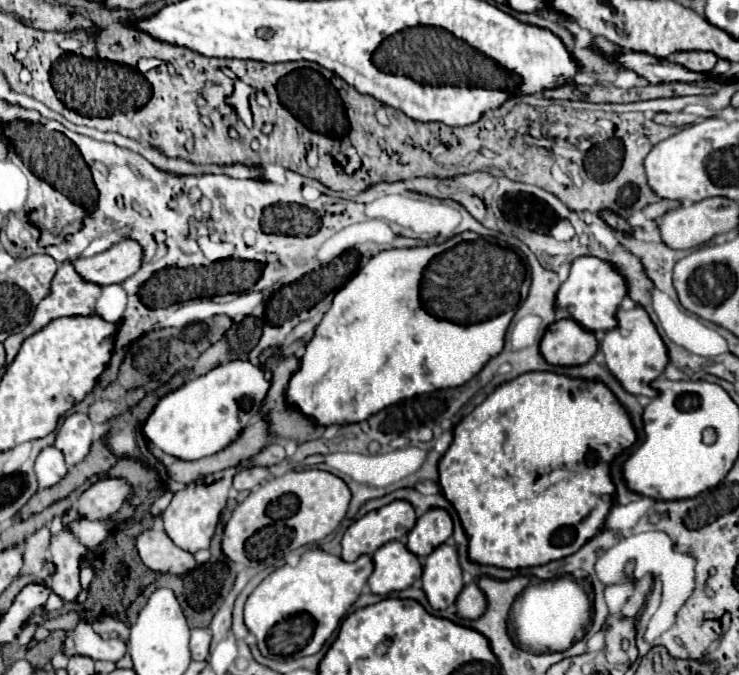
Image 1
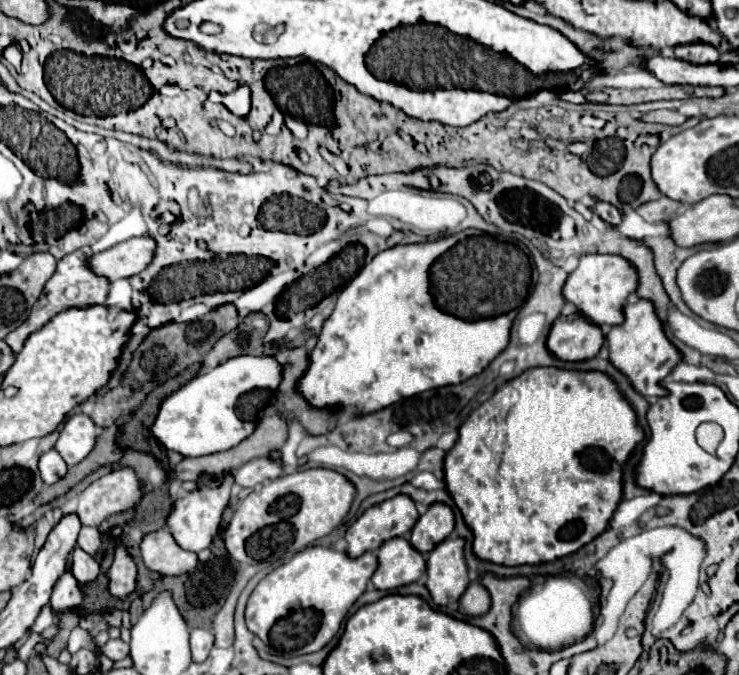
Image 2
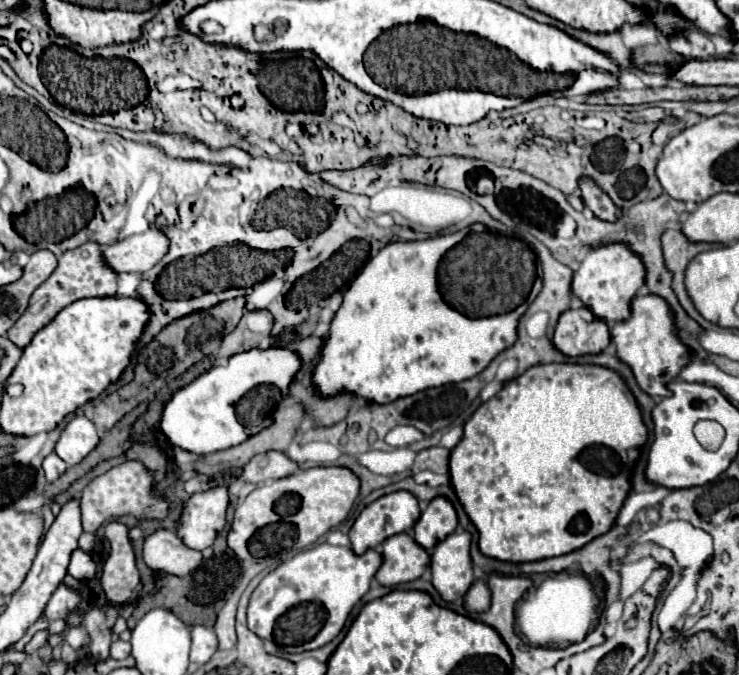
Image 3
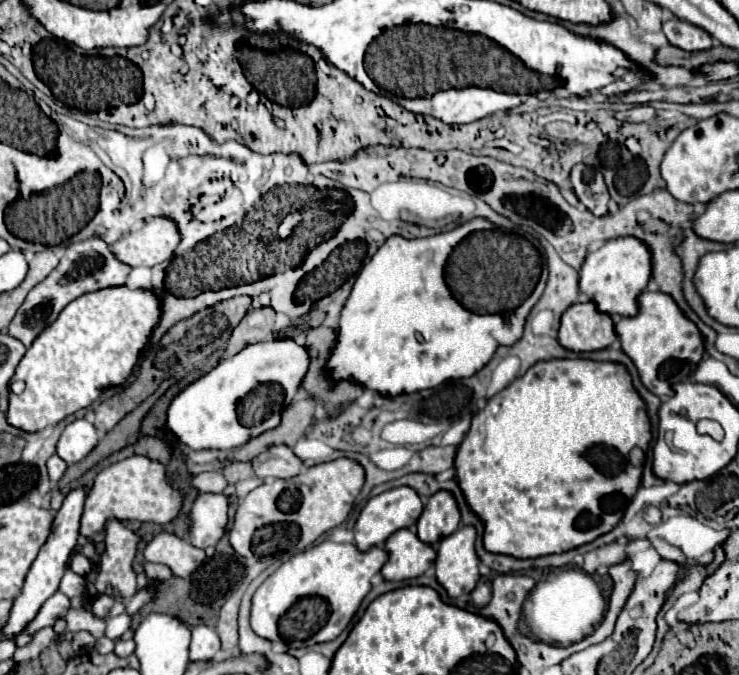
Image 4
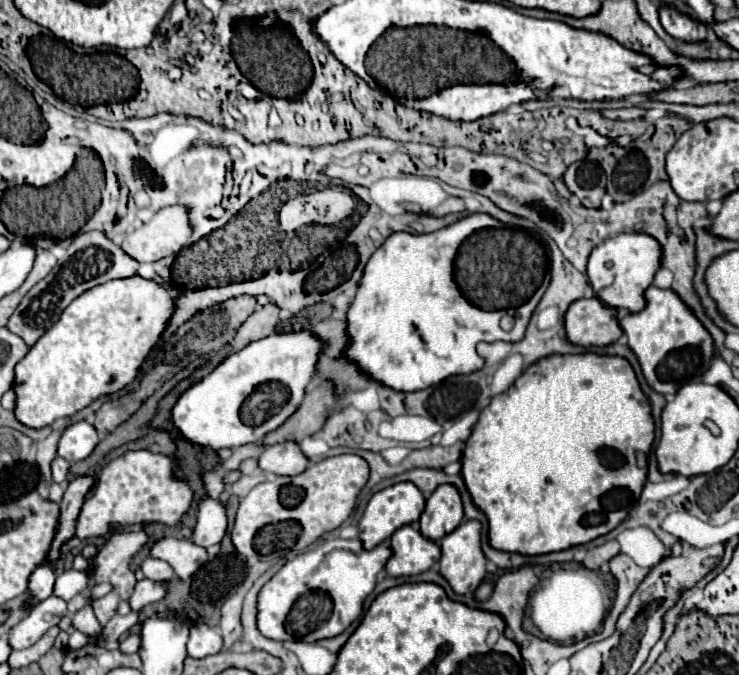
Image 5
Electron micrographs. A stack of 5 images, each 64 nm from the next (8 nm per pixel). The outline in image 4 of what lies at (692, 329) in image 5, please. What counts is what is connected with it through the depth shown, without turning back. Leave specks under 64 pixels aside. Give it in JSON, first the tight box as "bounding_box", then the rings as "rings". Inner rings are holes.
{"bounding_box":[616,290,704,396],"rings":[[[660,290],[642,292],[638,300],[640,300],[640,312],[632,318],[620,318],[616,324],[616,332],[622,340],[622,350],[632,358],[632,362],[636,364],[636,368],[640,372],[644,386],[650,392],[654,392],[656,396],[672,396],[672,386],[678,382],[690,382],[690,376],[694,374],[694,370],[702,362],[702,358],[704,358],[704,336],[700,334],[696,324],[682,314],[682,310],[672,300],[670,294],[664,294]]]}

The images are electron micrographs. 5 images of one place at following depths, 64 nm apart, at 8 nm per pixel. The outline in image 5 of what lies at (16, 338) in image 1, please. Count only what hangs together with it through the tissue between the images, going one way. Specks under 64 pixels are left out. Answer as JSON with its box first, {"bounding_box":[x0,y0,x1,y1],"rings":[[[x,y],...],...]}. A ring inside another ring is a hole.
{"bounding_box":[8,230,140,346],"rings":[[[92,230],[78,234],[72,244],[66,248],[64,256],[58,260],[56,268],[40,280],[18,304],[14,314],[8,320],[8,328],[16,332],[28,346],[34,346],[38,338],[60,320],[60,314],[64,308],[76,300],[82,292],[114,278],[124,278],[124,276],[134,276],[138,270],[140,262],[136,262],[132,256],[128,256],[118,244],[114,244],[104,232]]]}

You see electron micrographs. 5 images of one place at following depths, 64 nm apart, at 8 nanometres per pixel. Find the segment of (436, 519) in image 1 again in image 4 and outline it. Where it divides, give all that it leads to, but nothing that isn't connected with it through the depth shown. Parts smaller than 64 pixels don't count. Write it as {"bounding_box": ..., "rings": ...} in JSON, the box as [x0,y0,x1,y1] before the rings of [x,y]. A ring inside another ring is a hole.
{"bounding_box":[418,490,460,544],"rings":[[[448,490],[436,492],[420,520],[418,520],[418,538],[426,544],[438,544],[444,536],[450,536],[460,524],[460,510],[456,498]]]}

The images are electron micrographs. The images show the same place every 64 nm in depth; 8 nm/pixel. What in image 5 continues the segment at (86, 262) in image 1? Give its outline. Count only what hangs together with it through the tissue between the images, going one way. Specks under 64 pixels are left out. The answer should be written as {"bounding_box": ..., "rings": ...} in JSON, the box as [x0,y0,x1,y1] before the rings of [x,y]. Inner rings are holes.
{"bounding_box":[120,204,192,262],"rings":[[[174,204],[156,212],[142,228],[130,232],[120,244],[124,252],[140,262],[156,262],[180,252],[192,236],[192,224],[186,206]]]}

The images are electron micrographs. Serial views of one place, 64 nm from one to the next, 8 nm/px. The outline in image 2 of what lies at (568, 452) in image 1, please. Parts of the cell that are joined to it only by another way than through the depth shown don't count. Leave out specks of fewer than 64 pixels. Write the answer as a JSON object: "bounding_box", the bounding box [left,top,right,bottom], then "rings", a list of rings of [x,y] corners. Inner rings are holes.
{"bounding_box":[444,366,644,566],"rings":[[[538,366],[522,372],[518,378],[506,382],[490,400],[480,404],[466,422],[460,426],[460,438],[454,444],[452,450],[446,452],[444,458],[444,482],[448,492],[452,494],[456,506],[460,508],[466,524],[474,532],[474,554],[482,560],[494,562],[494,564],[504,564],[504,566],[522,566],[522,564],[540,564],[540,562],[552,562],[564,556],[574,554],[588,542],[592,542],[596,536],[600,536],[608,524],[610,518],[622,500],[622,474],[624,466],[628,462],[630,452],[642,442],[644,430],[638,424],[636,412],[630,406],[630,402],[624,398],[616,382],[598,370],[564,370],[564,368],[554,368],[554,366]]]}

